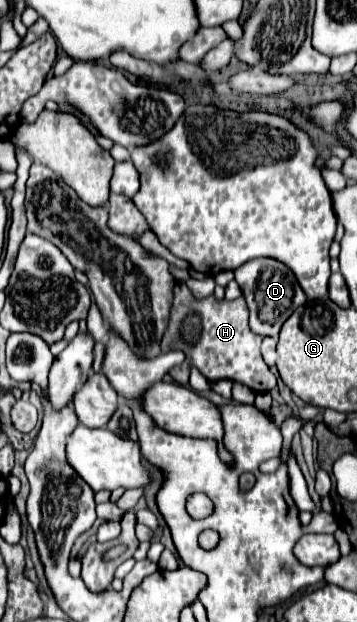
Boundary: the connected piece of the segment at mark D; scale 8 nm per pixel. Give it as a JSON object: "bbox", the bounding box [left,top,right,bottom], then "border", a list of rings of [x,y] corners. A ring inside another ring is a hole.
{"bbox":[234,257,306,337],"border":[[[272,257],[252,259],[252,261],[244,263],[242,267],[238,267],[234,271],[234,275],[236,275],[236,283],[240,285],[242,295],[250,307],[250,329],[262,337],[264,335],[278,337],[282,323],[294,313],[296,307],[300,307],[306,301],[306,295],[304,295],[302,287],[298,285],[294,273],[280,261],[274,261]]]}

